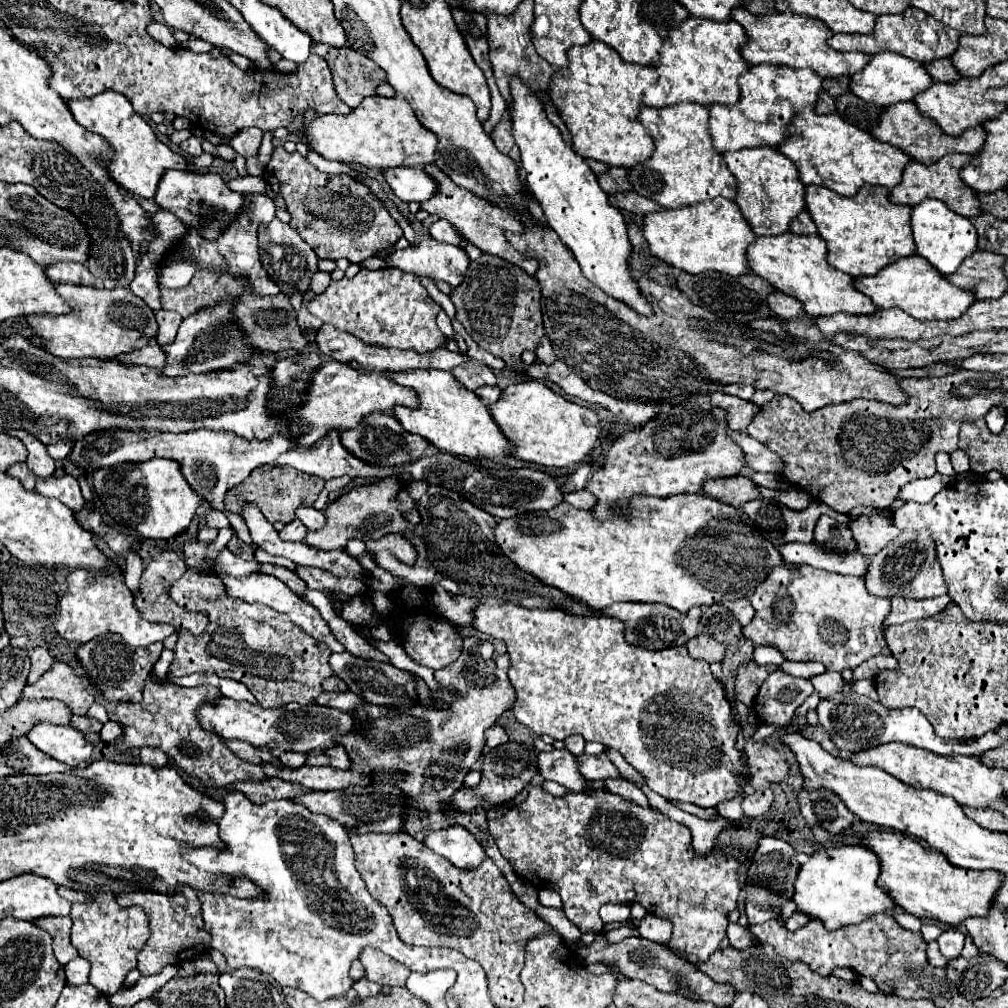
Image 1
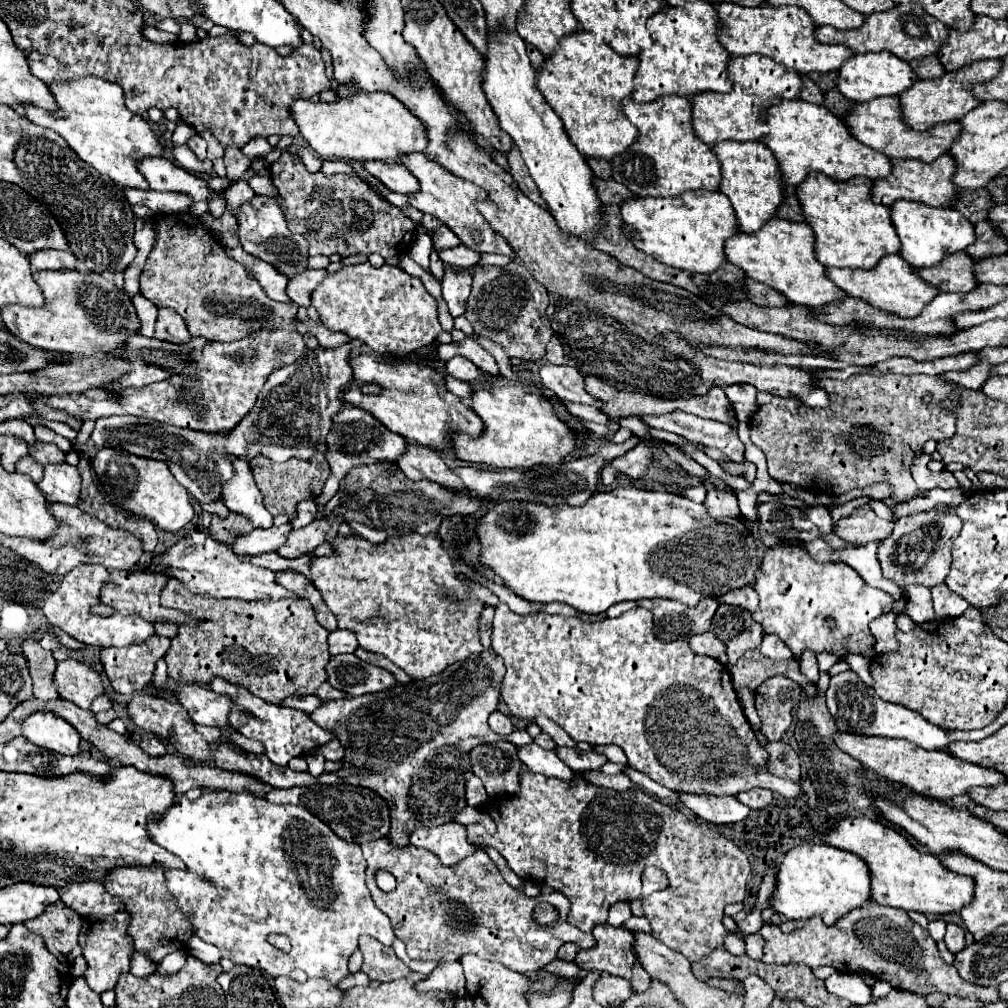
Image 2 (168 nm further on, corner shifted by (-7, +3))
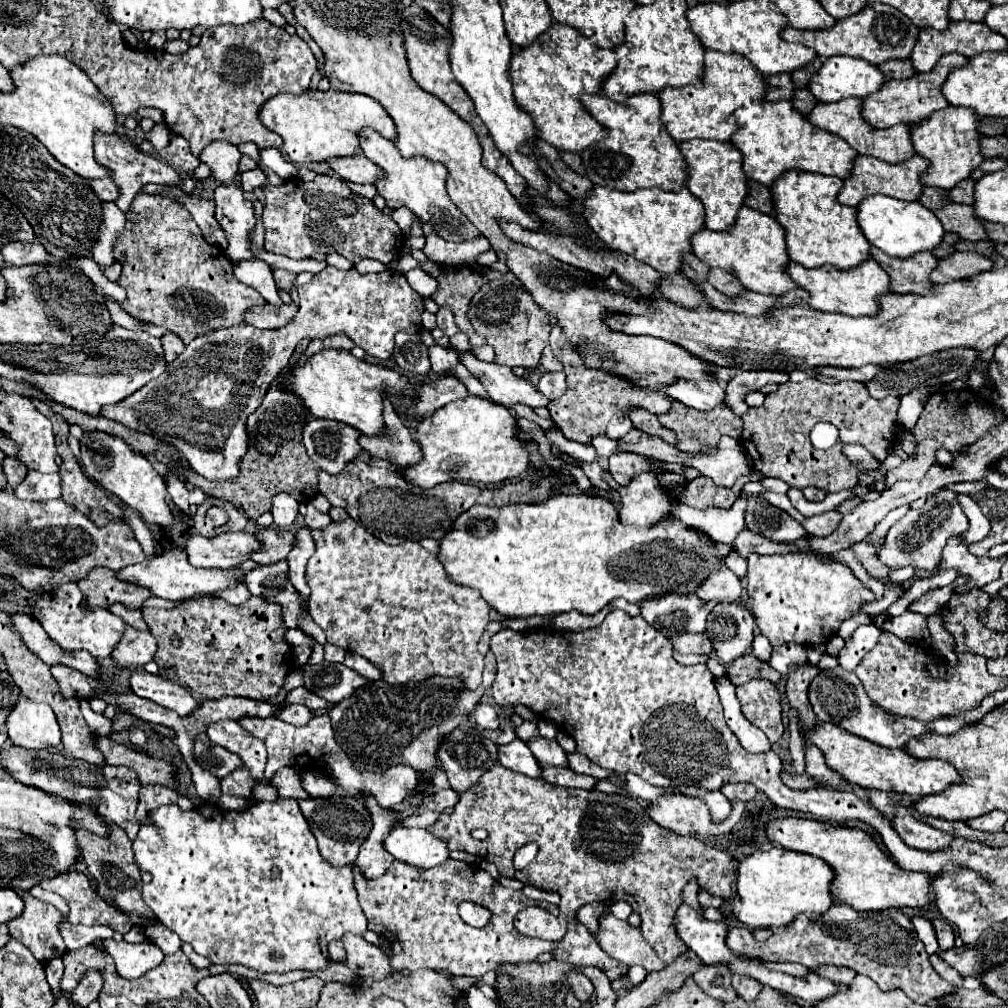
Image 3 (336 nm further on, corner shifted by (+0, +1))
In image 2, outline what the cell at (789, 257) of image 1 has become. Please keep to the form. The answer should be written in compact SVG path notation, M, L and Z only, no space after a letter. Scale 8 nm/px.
M781 218L769 220L765 228L745 234L739 232L737 236L729 238L727 256L729 262L737 264L745 274L757 282L763 282L777 292L785 294L789 302L809 306L809 308L821 308L833 302L841 302L847 298L847 294L837 288L827 276L827 268L817 260L815 256L815 234L809 224L805 222L787 222Z

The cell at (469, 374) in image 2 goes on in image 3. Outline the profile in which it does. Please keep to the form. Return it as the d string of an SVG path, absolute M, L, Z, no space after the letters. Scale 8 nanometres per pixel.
M432 344L428 348L428 358L430 358L430 366L432 366L432 372L434 374L446 374L448 368L456 366L460 360L456 356L456 352L452 348L442 348L438 344Z

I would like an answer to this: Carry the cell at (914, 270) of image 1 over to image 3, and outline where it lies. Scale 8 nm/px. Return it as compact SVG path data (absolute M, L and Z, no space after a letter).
M872 258L852 270L838 270L832 264L824 264L824 266L808 270L804 266L798 266L796 262L790 262L786 266L786 272L798 288L808 292L810 296L808 306L820 312L840 312L848 316L878 314L878 296L890 292L888 274L884 274L884 270Z

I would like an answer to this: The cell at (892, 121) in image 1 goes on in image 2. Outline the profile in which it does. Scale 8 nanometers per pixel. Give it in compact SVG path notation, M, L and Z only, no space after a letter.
M887 96L887 98L877 98L865 104L857 104L853 112L847 114L845 124L849 130L853 130L853 136L861 140L863 144L871 146L873 150L889 156L889 158L915 158L921 162L933 162L939 156L947 154L953 140L961 136L961 124L939 124L937 126L937 140L929 132L919 132L909 128L909 124L903 118L903 108L899 102L899 96Z

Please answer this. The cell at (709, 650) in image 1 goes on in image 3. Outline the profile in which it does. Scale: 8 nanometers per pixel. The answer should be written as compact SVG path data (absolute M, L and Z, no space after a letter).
M684 632L674 640L674 650L680 652L680 654L704 654L704 656L710 656L712 644L704 634Z

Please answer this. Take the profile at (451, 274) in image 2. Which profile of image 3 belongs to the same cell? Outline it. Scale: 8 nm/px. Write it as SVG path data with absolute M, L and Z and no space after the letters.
M440 310L440 312L436 314L436 324L438 324L438 328L440 328L448 338L460 332L458 326L454 324L454 316L450 314L450 310Z

